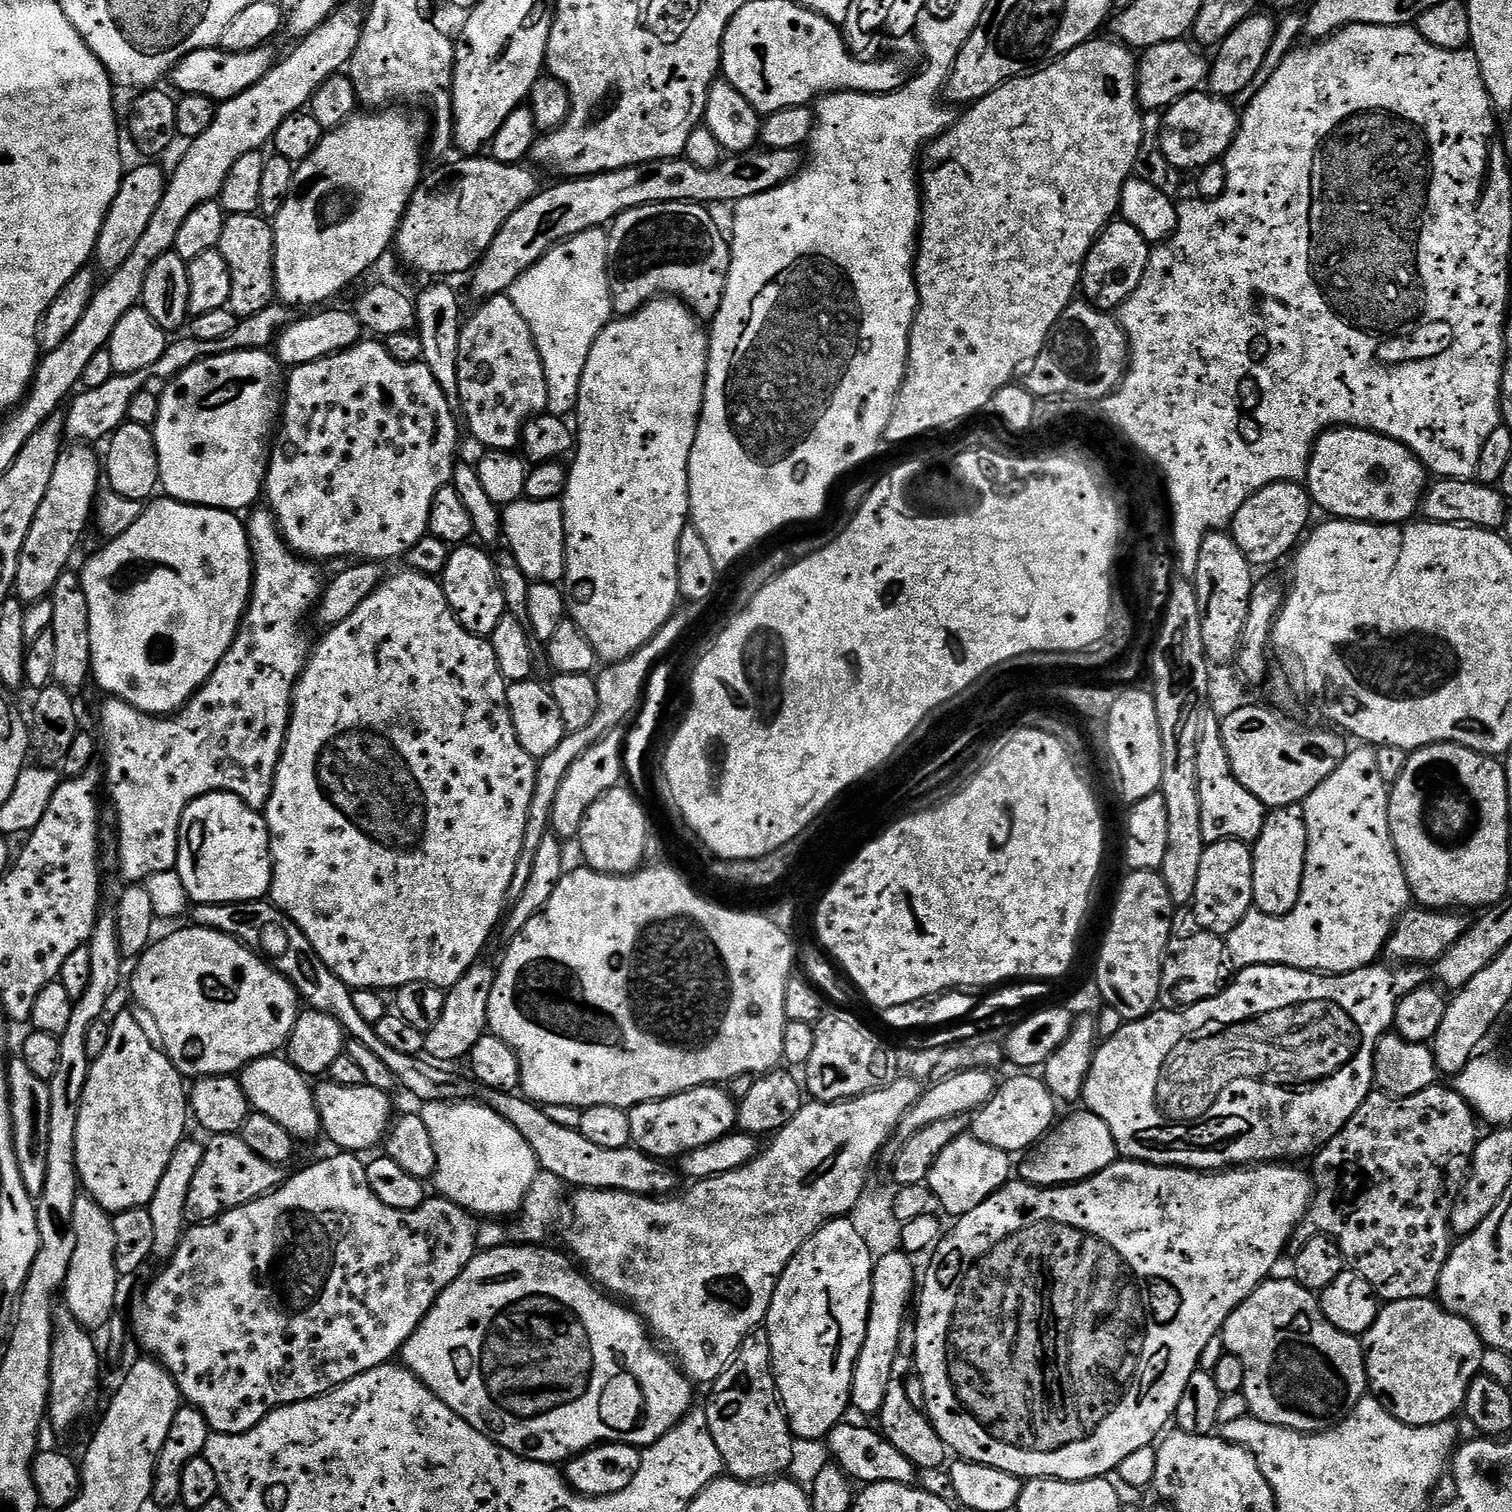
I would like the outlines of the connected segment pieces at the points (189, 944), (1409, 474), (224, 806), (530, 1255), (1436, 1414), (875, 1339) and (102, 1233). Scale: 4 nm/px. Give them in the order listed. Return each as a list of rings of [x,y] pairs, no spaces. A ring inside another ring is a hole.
[[[187,927],[149,944],[135,961],[136,969],[132,972],[132,996],[152,1015],[160,1031],[159,1043],[181,1076],[231,1076],[250,1062],[279,1053],[287,1045],[296,1017],[302,1011],[296,988],[263,955],[233,936],[209,928]]]
[[[1337,426],[1329,428],[1327,432],[1323,432],[1316,443],[1312,445],[1312,454],[1308,457],[1308,475],[1306,477],[1306,487],[1308,495],[1311,496],[1313,505],[1317,509],[1320,508],[1332,518],[1339,518],[1342,520],[1358,520],[1366,524],[1402,524],[1413,519],[1412,516],[1421,511],[1422,501],[1424,499],[1425,491],[1430,483],[1430,473],[1425,468],[1424,463],[1409,450],[1407,446],[1400,443],[1398,440],[1392,440],[1388,436],[1383,436],[1377,432],[1369,432],[1367,428],[1354,428],[1351,426]]]
[[[235,791],[211,792],[191,800],[182,814],[176,871],[189,901],[198,904],[233,904],[265,899],[272,891],[272,850],[268,823]]]
[[[544,1246],[512,1247],[485,1248],[477,1251],[472,1261],[462,1270],[462,1274],[458,1274],[455,1282],[437,1298],[434,1307],[428,1311],[426,1318],[404,1344],[403,1367],[413,1372],[439,1400],[446,1402],[446,1406],[450,1406],[450,1410],[454,1410],[458,1418],[474,1426],[474,1430],[478,1430],[483,1436],[489,1436],[498,1446],[539,1464],[559,1465],[579,1453],[587,1452],[589,1448],[595,1448],[598,1444],[647,1446],[662,1439],[693,1407],[693,1381],[689,1380],[667,1355],[664,1357],[655,1348],[657,1345],[650,1335],[648,1325],[635,1311],[597,1288],[563,1251],[560,1253],[552,1248],[540,1248]]]
[[[1432,1298],[1385,1303],[1381,1307],[1380,1313],[1377,1314],[1375,1322],[1370,1326],[1370,1330],[1364,1333],[1362,1343],[1364,1345],[1364,1361],[1368,1371],[1368,1387],[1371,1395],[1375,1396],[1387,1408],[1390,1415],[1398,1418],[1403,1424],[1409,1424],[1415,1428],[1430,1426],[1431,1424],[1441,1424],[1443,1420],[1452,1420],[1455,1417],[1455,1412],[1459,1413],[1463,1409],[1468,1387],[1472,1385],[1473,1380],[1477,1376],[1481,1375],[1480,1367],[1482,1366],[1482,1358],[1486,1351],[1484,1341],[1480,1339],[1475,1326],[1469,1320],[1456,1316],[1453,1312],[1448,1312],[1444,1309],[1443,1304]]]
[[[897,1250],[877,1259],[872,1269],[872,1305],[868,1315],[866,1338],[856,1359],[852,1379],[852,1403],[864,1416],[875,1417],[882,1410],[886,1398],[886,1386],[893,1380],[894,1358],[898,1354],[900,1336],[904,1333],[908,1316],[908,1303],[913,1303],[918,1288],[918,1272],[912,1265],[913,1257]],[[913,1291],[913,1292],[912,1292]]]
[[[86,1194],[76,1197],[74,1202],[74,1234],[77,1246],[74,1259],[70,1261],[70,1274],[62,1289],[62,1304],[74,1314],[83,1328],[103,1329],[112,1312],[117,1311],[116,1304],[116,1263],[114,1262],[114,1226],[112,1216],[98,1202]]]

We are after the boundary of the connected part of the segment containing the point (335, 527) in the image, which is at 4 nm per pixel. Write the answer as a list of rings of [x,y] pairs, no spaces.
[[[364,338],[361,339],[359,344],[356,344],[352,348],[346,349],[344,352],[336,352],[333,356],[327,356],[322,358],[318,362],[310,362],[309,364],[303,364],[297,368],[291,369],[286,376],[286,391],[282,396],[282,419],[278,424],[278,431],[274,436],[274,443],[270,448],[270,455],[268,458],[268,472],[264,475],[264,486],[262,489],[263,495],[268,496],[266,501],[267,507],[270,509],[273,516],[276,517],[276,526],[280,529],[280,535],[284,538],[284,543],[301,558],[311,558],[316,562],[325,562],[330,559],[355,558],[360,562],[385,562],[384,560],[392,560],[395,556],[400,558],[407,557],[408,552],[413,546],[429,535],[428,519],[430,518],[430,506],[434,502],[434,494],[438,494],[438,490],[445,487],[452,479],[452,470],[458,463],[458,457],[456,457],[456,447],[460,444],[460,432],[456,429],[456,420],[458,424],[457,413],[450,406],[450,402],[446,398],[446,394],[442,394],[442,386],[438,386],[438,382],[434,378],[434,374],[430,374],[430,370],[422,363],[417,362],[414,364],[400,364],[395,358],[388,353],[387,347],[379,339],[376,338]]]

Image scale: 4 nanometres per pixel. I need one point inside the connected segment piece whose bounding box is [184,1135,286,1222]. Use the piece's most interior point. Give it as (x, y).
(230, 1174)

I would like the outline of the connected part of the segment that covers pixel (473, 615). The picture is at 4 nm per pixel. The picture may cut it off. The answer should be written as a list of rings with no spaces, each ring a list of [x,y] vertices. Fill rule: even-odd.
[[[456,546],[449,551],[442,573],[442,583],[448,605],[452,607],[457,622],[470,634],[488,638],[491,637],[494,626],[498,626],[498,622],[506,614],[502,586],[498,582],[493,557],[488,557],[483,547],[472,547]]]

